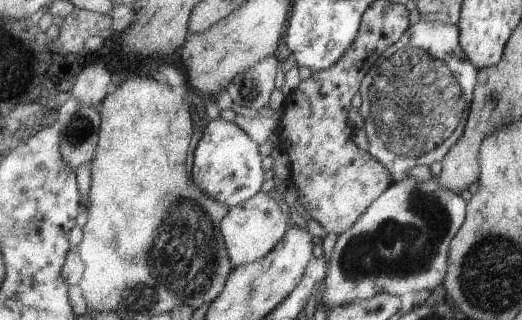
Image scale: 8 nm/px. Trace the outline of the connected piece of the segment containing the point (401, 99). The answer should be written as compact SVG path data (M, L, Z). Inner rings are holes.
M419 19L394 43L371 67L363 81L363 107L361 113L367 121L368 152L387 167L394 182L399 182L406 171L419 165L433 165L445 159L453 146L461 139L469 119L470 107L474 99L475 85L481 71L477 69L460 44L461 32L458 25L427 23Z

